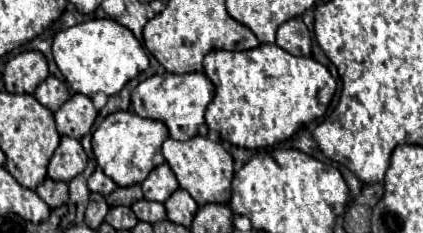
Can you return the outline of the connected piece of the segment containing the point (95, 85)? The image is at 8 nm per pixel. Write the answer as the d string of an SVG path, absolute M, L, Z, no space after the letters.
M113 18L87 20L61 30L53 40L53 58L67 84L75 92L81 92L89 98L97 92L105 92L107 96L117 94L129 80L139 76L149 66L149 58L141 42L129 28L121 26Z

